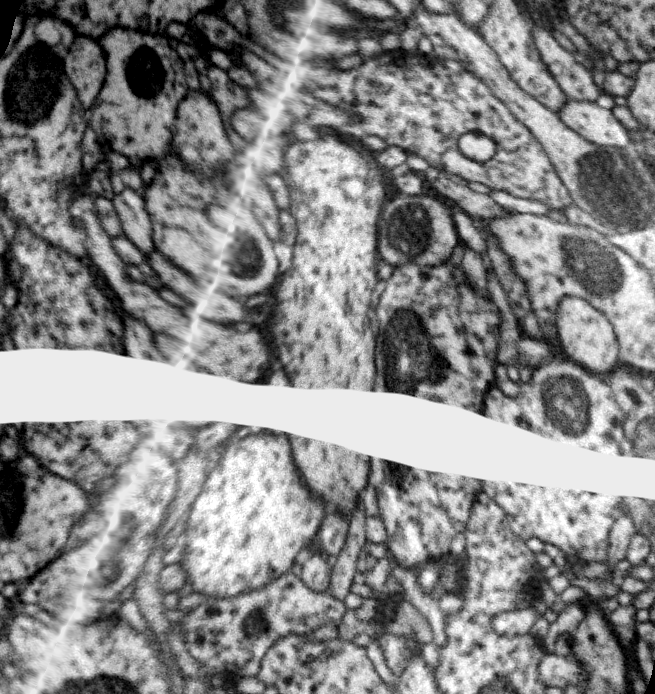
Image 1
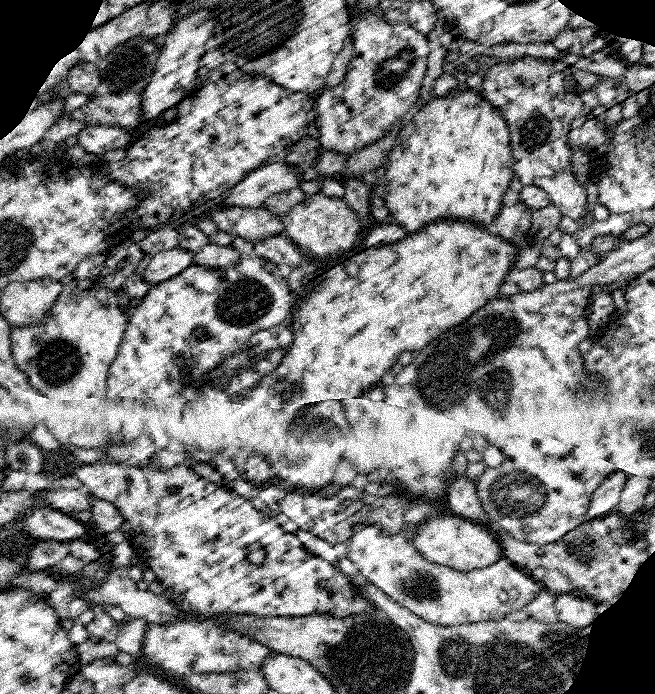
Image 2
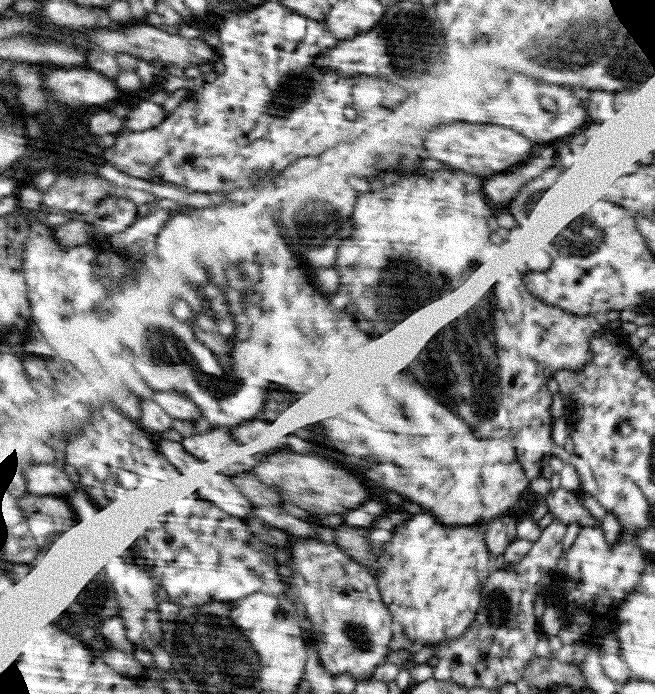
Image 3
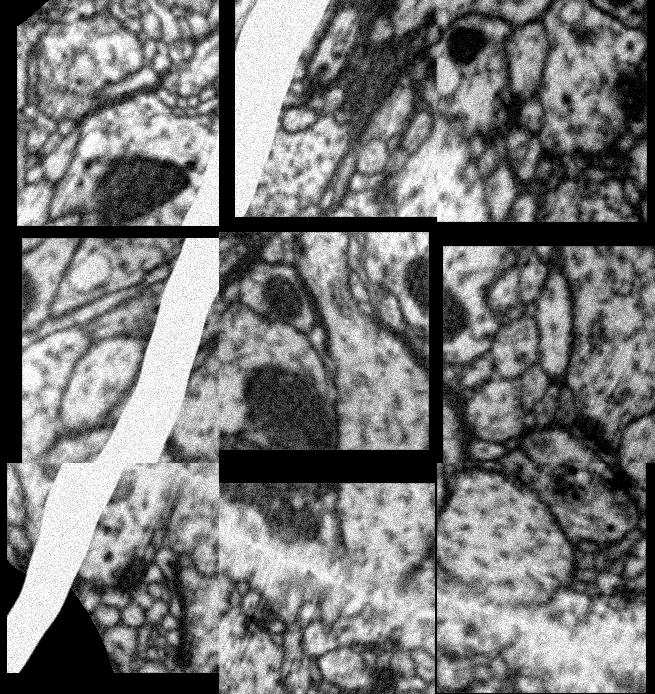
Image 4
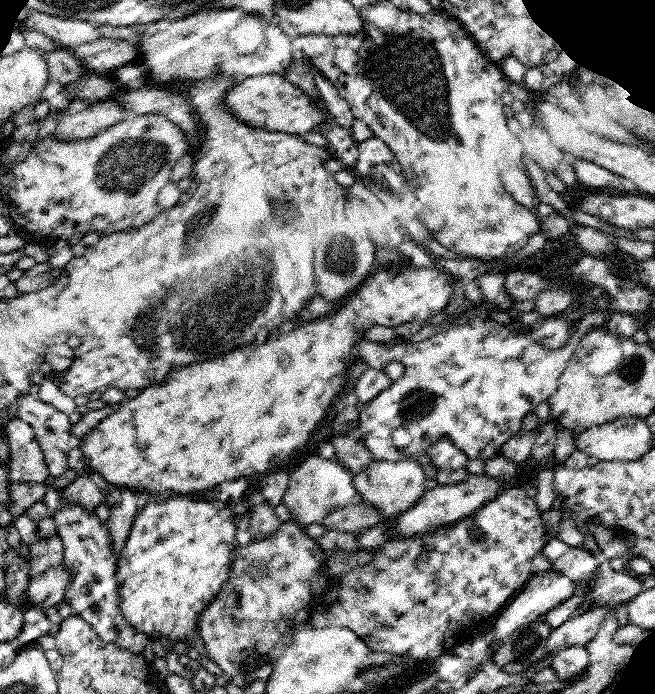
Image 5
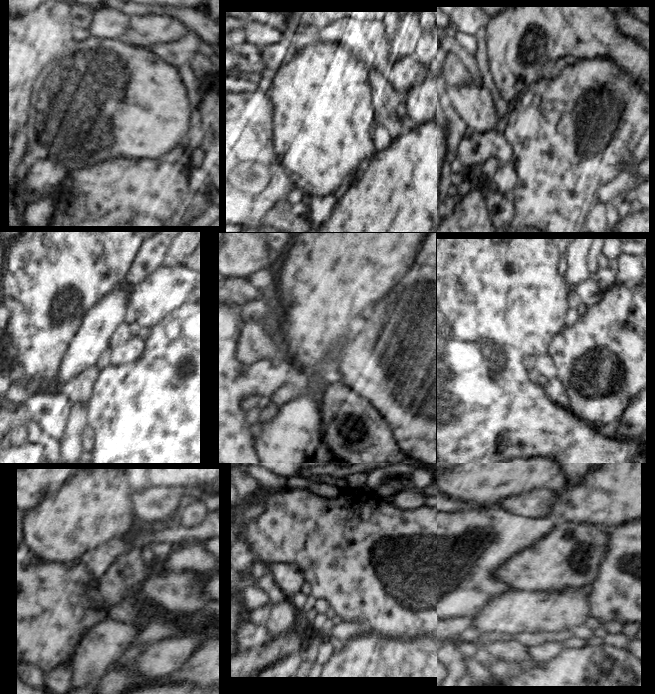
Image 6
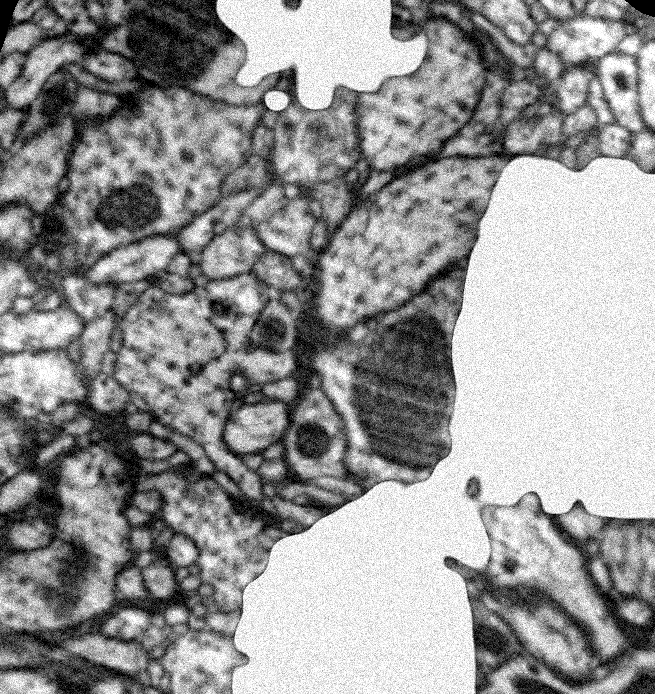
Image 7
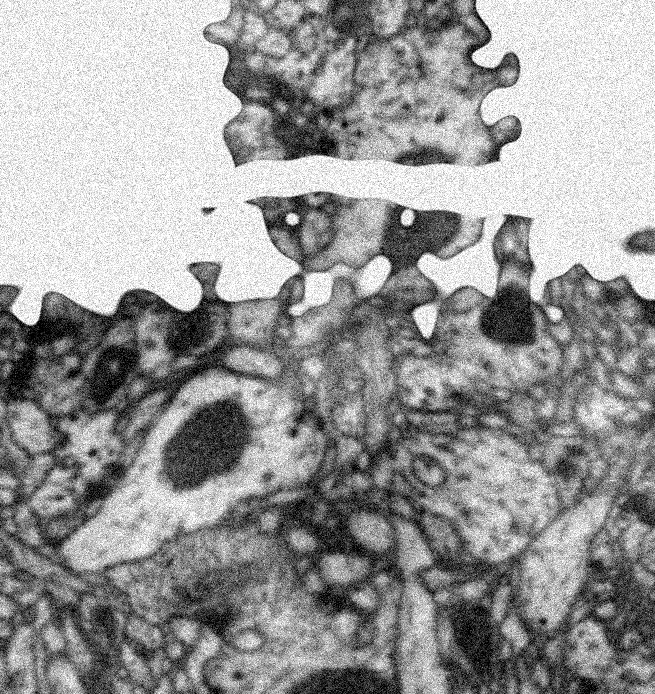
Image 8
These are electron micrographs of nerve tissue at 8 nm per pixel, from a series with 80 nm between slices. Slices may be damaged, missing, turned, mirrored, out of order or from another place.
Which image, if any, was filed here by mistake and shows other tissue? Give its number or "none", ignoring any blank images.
8

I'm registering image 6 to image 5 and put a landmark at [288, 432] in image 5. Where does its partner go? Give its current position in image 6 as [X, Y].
[296, 274]

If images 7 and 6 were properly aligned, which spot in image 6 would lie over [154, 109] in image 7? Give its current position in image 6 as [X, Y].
[85, 197]

